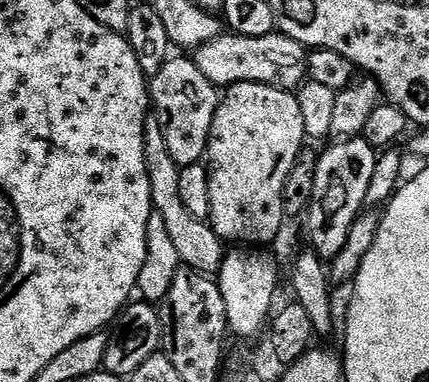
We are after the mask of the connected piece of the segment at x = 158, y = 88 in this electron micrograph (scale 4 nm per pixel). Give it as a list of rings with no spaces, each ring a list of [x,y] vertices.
[[[171,57],[162,70],[151,77],[149,83],[149,99],[154,111],[154,118],[164,130],[167,150],[178,165],[198,164],[207,153],[210,126],[213,125],[214,114],[219,104],[220,92],[217,85],[212,84],[200,70],[193,59]]]

